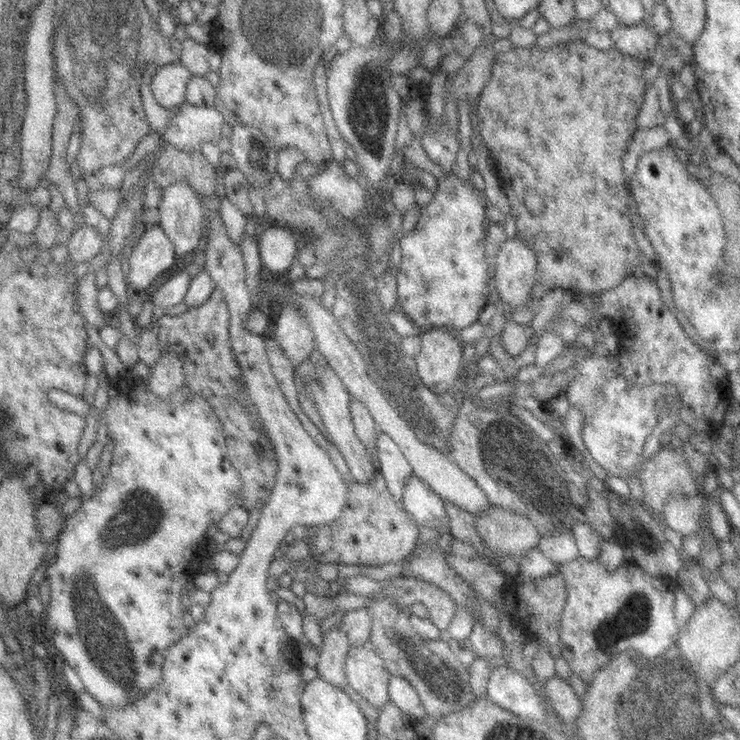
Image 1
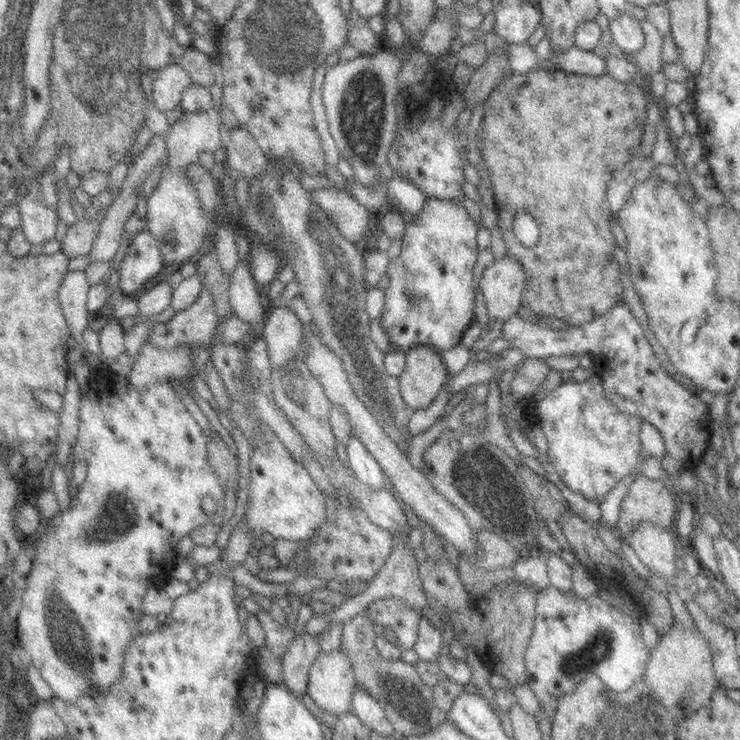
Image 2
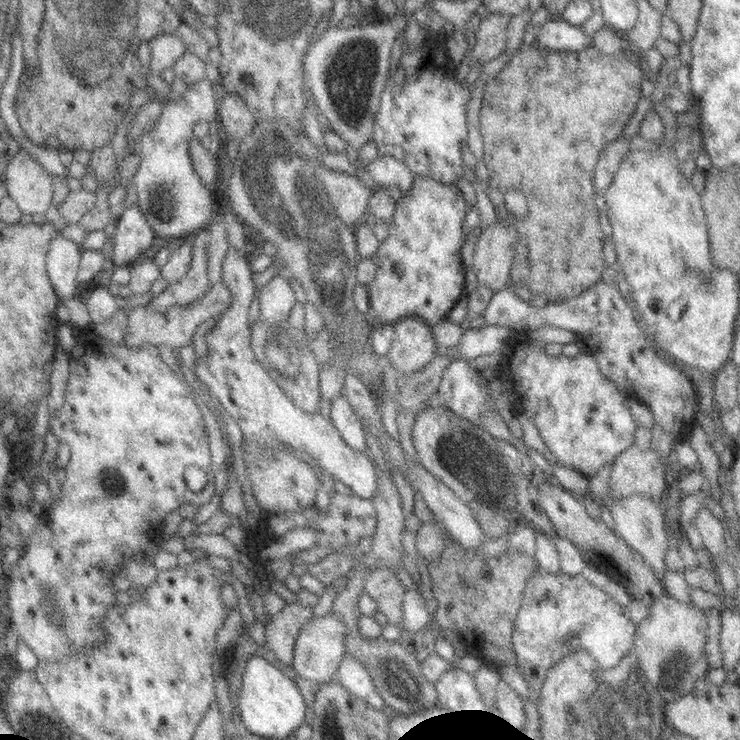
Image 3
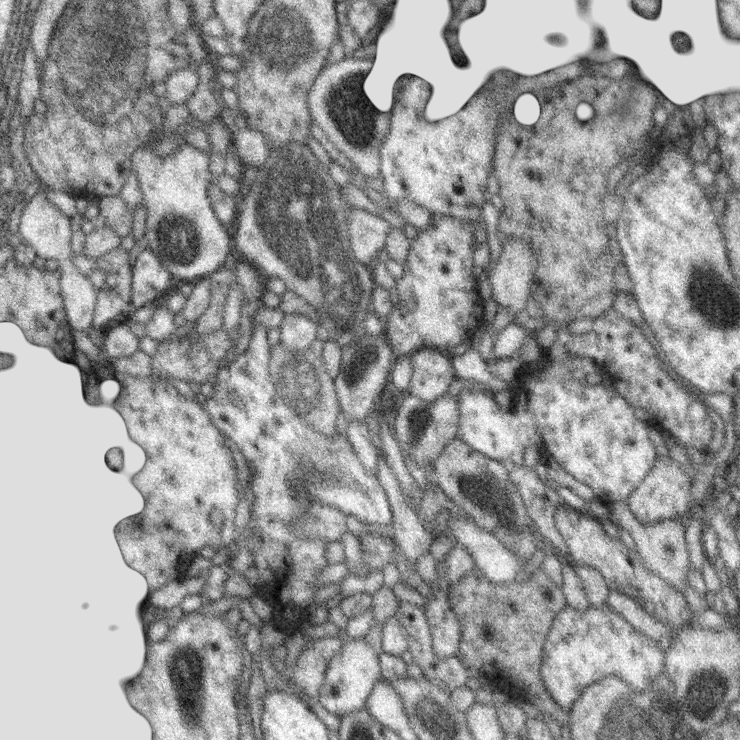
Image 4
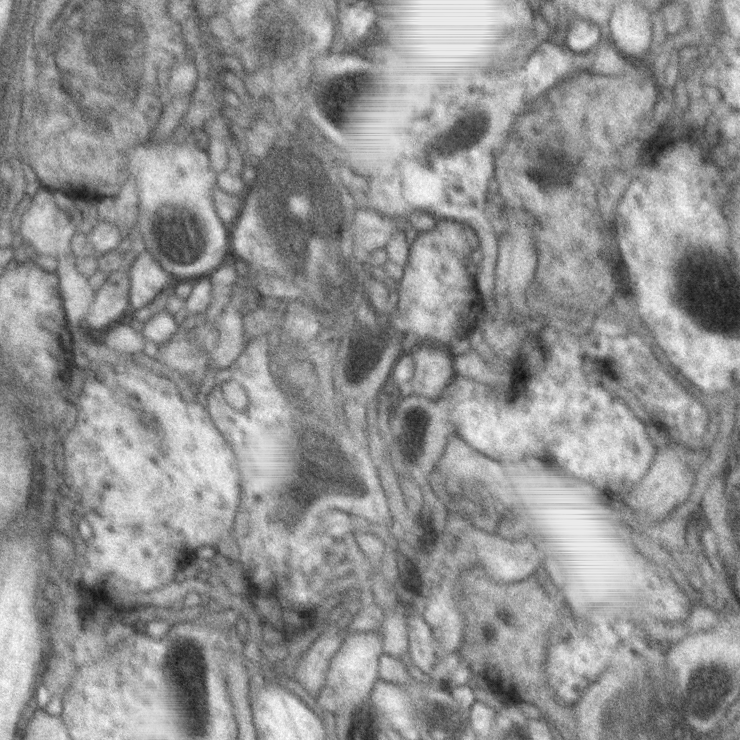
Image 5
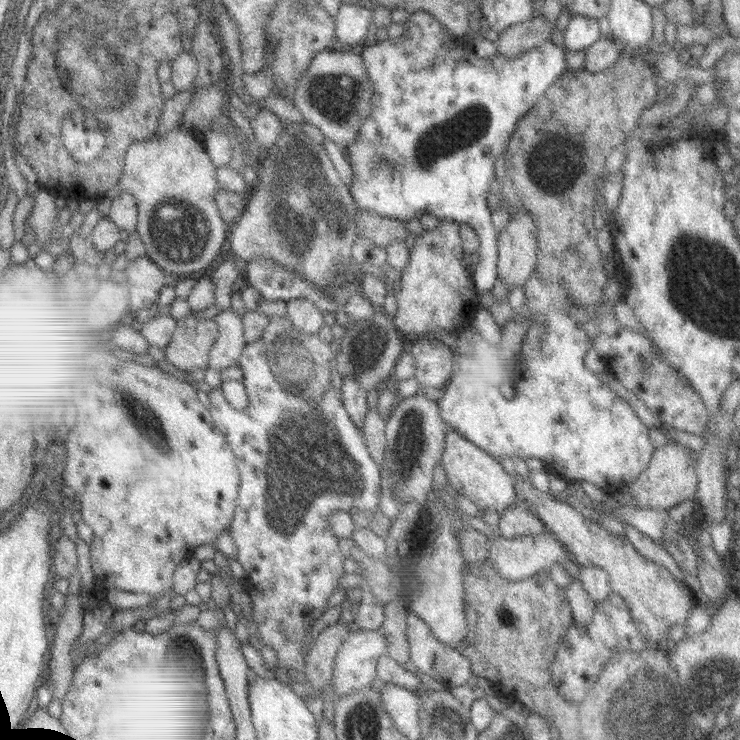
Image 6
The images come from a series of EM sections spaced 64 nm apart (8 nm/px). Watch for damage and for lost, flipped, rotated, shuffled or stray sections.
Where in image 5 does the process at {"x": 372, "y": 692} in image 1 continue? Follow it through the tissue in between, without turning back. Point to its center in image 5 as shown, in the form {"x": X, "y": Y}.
{"x": 352, "y": 673}

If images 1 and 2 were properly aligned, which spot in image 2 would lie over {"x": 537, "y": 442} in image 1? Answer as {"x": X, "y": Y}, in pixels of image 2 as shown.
{"x": 515, "y": 470}

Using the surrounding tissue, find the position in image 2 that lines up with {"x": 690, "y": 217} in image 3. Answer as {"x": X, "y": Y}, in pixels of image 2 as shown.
{"x": 699, "y": 237}

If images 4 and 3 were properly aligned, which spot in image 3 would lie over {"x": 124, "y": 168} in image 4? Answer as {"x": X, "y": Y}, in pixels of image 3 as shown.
{"x": 110, "y": 125}

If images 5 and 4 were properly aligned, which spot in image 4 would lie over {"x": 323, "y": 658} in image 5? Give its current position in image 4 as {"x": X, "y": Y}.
{"x": 323, "y": 658}

